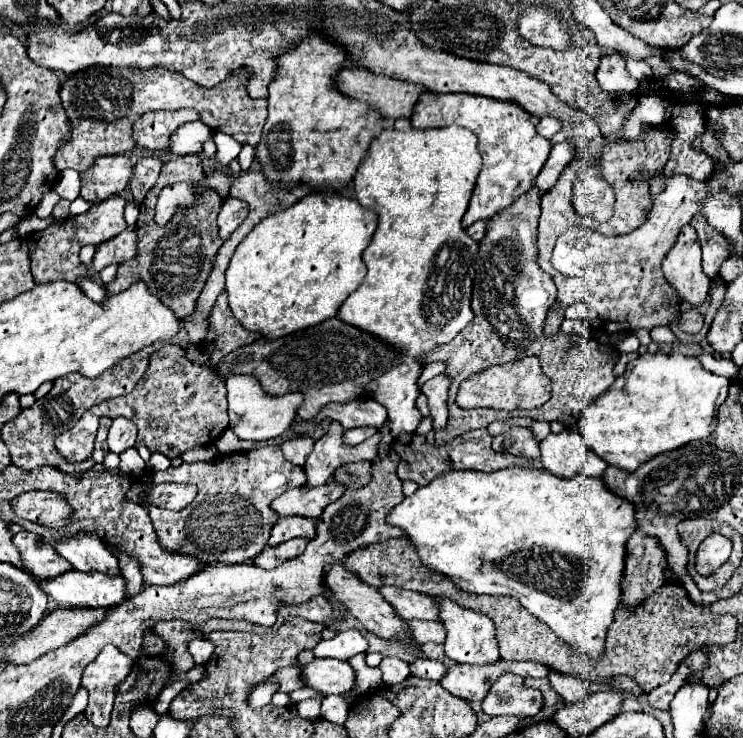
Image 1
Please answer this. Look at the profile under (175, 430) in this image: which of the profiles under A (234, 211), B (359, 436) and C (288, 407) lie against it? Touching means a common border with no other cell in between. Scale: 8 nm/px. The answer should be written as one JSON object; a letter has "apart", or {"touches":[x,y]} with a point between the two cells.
{"A":"apart","B":"apart","C":{"touches":[226,401]}}

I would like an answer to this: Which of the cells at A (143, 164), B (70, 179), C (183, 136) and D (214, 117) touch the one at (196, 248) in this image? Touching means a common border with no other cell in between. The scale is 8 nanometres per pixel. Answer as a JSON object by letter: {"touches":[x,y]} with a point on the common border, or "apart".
{"A":{"touches":[154,183]},"B":"apart","C":{"touches":[183,154]},"D":"apart"}

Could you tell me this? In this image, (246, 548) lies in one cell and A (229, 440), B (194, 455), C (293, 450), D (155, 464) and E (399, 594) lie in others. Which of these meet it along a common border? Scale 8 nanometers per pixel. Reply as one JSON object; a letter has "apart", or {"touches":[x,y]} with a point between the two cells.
{"A":{"touches":[237,452]},"B":{"touches":[201,460]},"C":{"touches":[287,459]},"D":{"touches":[160,470]},"E":"apart"}

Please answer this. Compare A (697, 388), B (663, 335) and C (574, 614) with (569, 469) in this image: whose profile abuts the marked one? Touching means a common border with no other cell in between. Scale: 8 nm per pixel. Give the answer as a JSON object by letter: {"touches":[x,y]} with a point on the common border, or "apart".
{"A":{"touches":[583,437]},"B":"apart","C":{"touches":[559,475]}}

